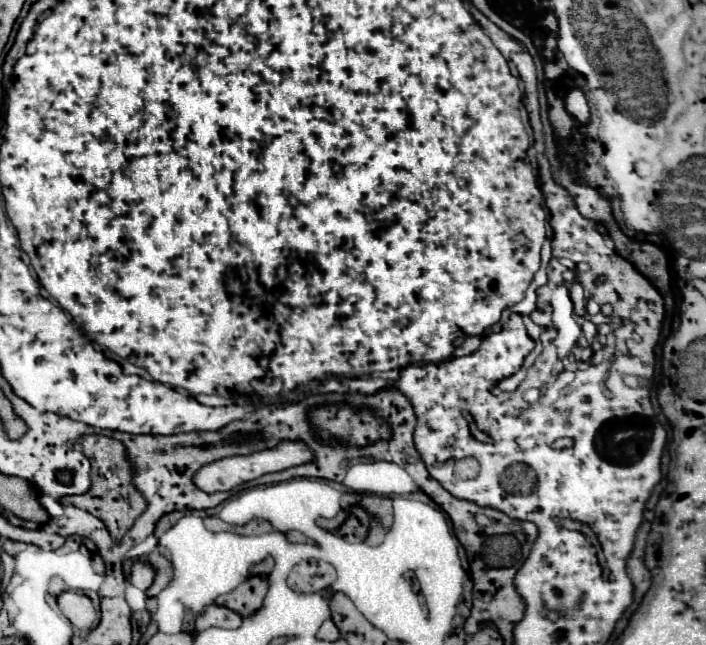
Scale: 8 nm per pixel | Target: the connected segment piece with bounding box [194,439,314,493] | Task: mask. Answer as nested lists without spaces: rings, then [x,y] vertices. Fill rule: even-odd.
[[[280,441],[276,447],[272,449],[262,449],[250,455],[242,455],[242,457],[226,457],[220,461],[214,461],[210,465],[200,467],[194,473],[194,485],[206,493],[218,493],[218,491],[230,491],[246,481],[258,479],[266,473],[274,473],[274,471],[284,471],[288,467],[296,467],[302,463],[312,463],[314,461],[314,453],[312,449],[304,443],[304,441]]]

